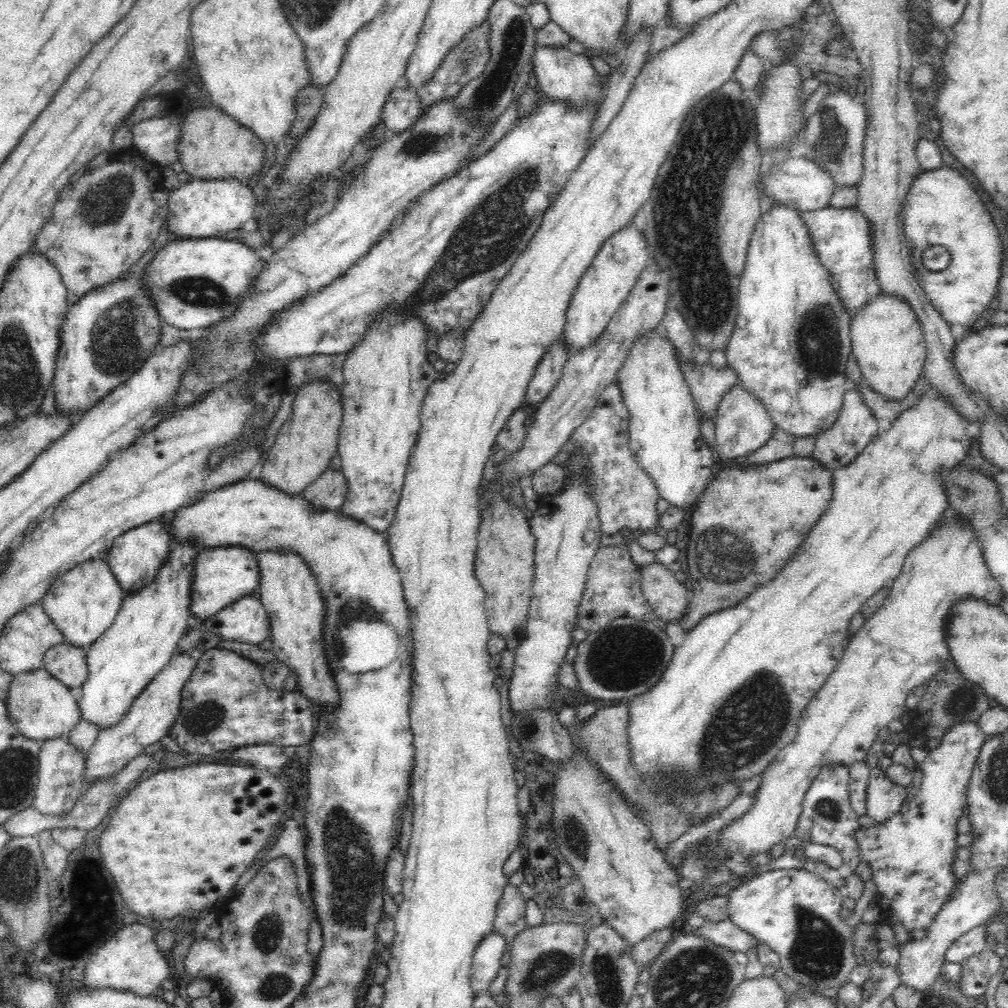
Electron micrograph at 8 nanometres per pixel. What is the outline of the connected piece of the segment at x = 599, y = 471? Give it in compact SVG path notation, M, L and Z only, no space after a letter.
M618 382L607 386L592 413L570 436L556 454L554 464L564 466L568 456L580 449L589 460L589 486L594 503L600 509L601 534L612 535L620 530L652 531L658 520L656 503L659 499L654 481L636 462L629 448L629 411Z

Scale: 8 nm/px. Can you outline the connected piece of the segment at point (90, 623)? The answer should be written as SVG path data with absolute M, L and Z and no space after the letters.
M94 559L67 570L50 585L40 603L44 612L62 633L64 642L87 650L110 628L125 595L105 559Z

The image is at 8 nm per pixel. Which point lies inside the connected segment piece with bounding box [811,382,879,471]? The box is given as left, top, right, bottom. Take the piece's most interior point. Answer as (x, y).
(855, 427)

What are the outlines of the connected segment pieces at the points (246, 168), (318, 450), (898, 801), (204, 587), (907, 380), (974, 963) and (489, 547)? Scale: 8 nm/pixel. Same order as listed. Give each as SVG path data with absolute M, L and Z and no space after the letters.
M199 104L182 115L181 137L178 143L180 163L193 179L238 179L253 183L265 165L264 143L246 127L216 109Z
M314 382L306 384L296 392L294 410L282 430L276 436L274 446L264 456L263 465L260 471L260 480L281 493L301 495L302 491L314 482L328 469L330 460L337 452L339 431L343 421L343 404L337 390L327 382Z
M879 769L870 776L866 794L868 816L883 823L900 810L906 796L906 788L893 783Z
M241 546L202 548L193 563L193 583L190 594L190 616L203 620L216 614L239 598L255 595L260 582L256 553Z
M880 290L880 294L876 298L872 298L870 302L864 302L864 306L860 306L860 310L852 317L851 343L852 357L858 362L862 377L872 390L890 400L903 401L915 386L918 378L922 376L926 361L924 331L915 310L912 310L912 307L903 298L895 296L895 294L886 294Z
M984 949L982 952L968 955L960 965L960 981L956 986L966 997L983 996L989 981L1000 968L1000 955Z
M500 495L483 513L476 534L474 575L480 583L480 588L484 589L488 630L491 635L505 640L508 640L510 635L518 635L525 624L532 596L534 538L524 511L514 504L509 504Z

